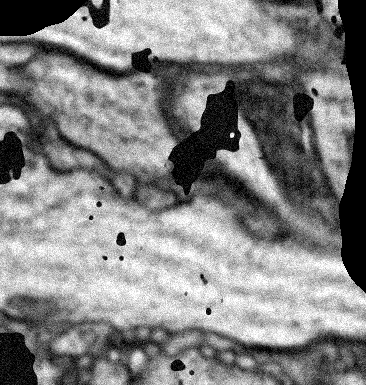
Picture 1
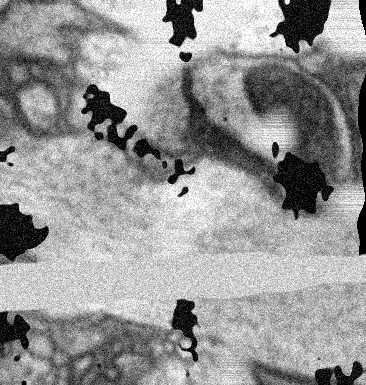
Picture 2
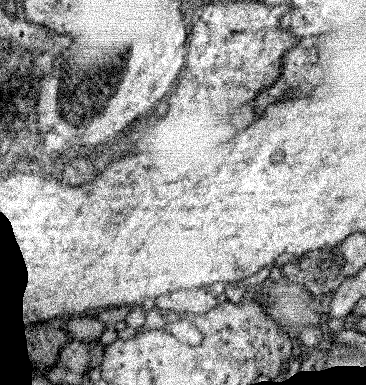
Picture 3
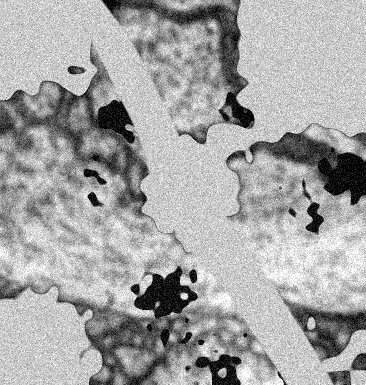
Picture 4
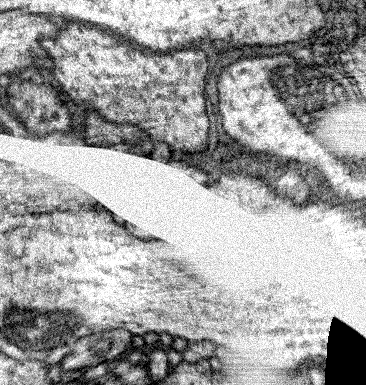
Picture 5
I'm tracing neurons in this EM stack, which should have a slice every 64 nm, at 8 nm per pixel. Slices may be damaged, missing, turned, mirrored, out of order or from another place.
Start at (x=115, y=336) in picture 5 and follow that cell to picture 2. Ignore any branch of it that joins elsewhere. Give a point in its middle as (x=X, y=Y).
(x=80, y=342)

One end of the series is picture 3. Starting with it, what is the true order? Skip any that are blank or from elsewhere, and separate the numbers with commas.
3, 2, 4, 1, 5

